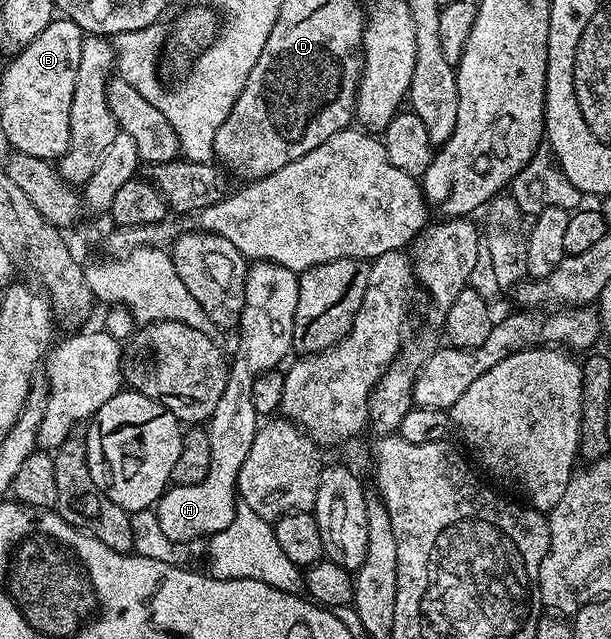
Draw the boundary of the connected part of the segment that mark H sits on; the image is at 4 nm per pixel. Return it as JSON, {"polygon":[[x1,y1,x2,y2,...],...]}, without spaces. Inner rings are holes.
{"polygon":[[231,356,225,389,206,430,210,443,210,461,206,477,198,484,172,485,159,497,154,510,164,535,174,544,184,545,202,535,214,536,232,523,238,506,238,477,244,458,258,433,260,415,253,406,252,386,262,373,250,373,250,381,242,381,242,357]]}

